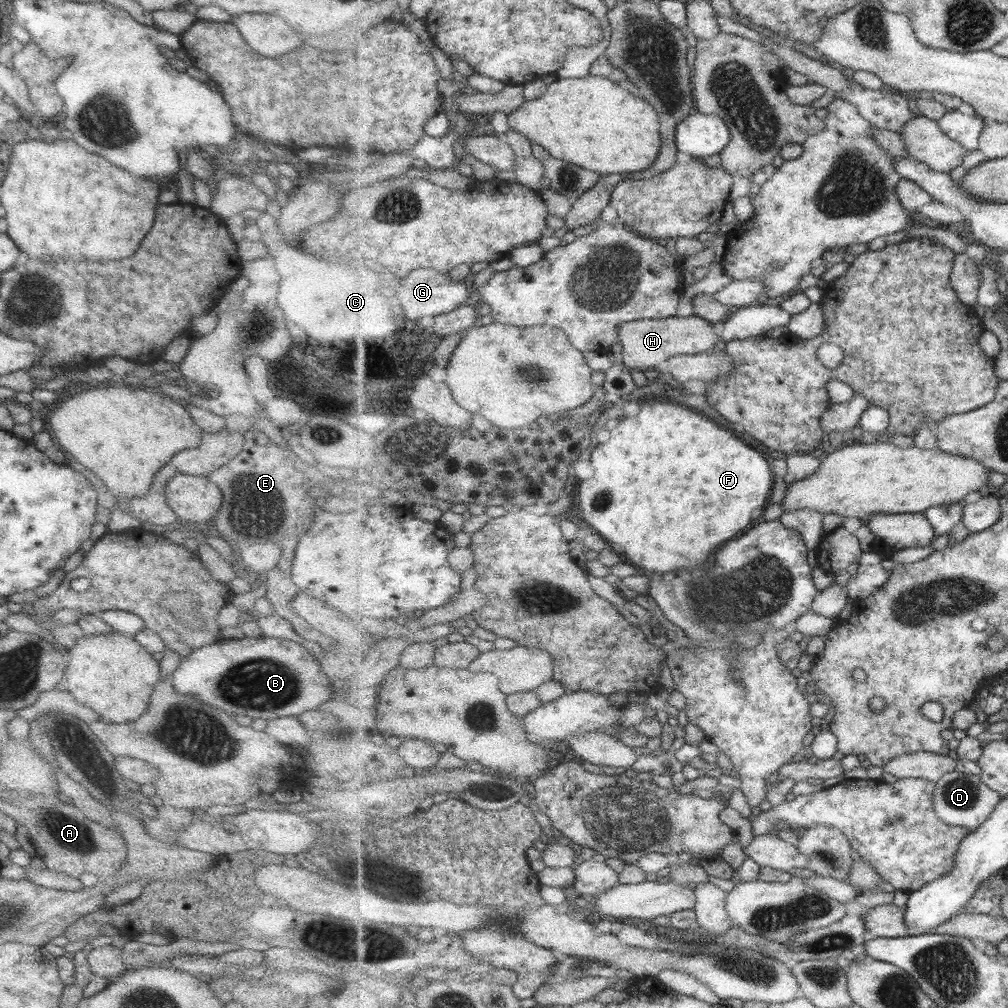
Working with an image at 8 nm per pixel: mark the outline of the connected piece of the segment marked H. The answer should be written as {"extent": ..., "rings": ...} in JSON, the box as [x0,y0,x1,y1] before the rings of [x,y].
{"extent":[618,314,720,371],"rings":[[[695,314],[688,317],[641,319],[624,322],[618,328],[618,342],[623,348],[623,364],[644,371],[655,368],[675,355],[694,355],[715,349],[720,337],[713,332],[713,323]]]}

